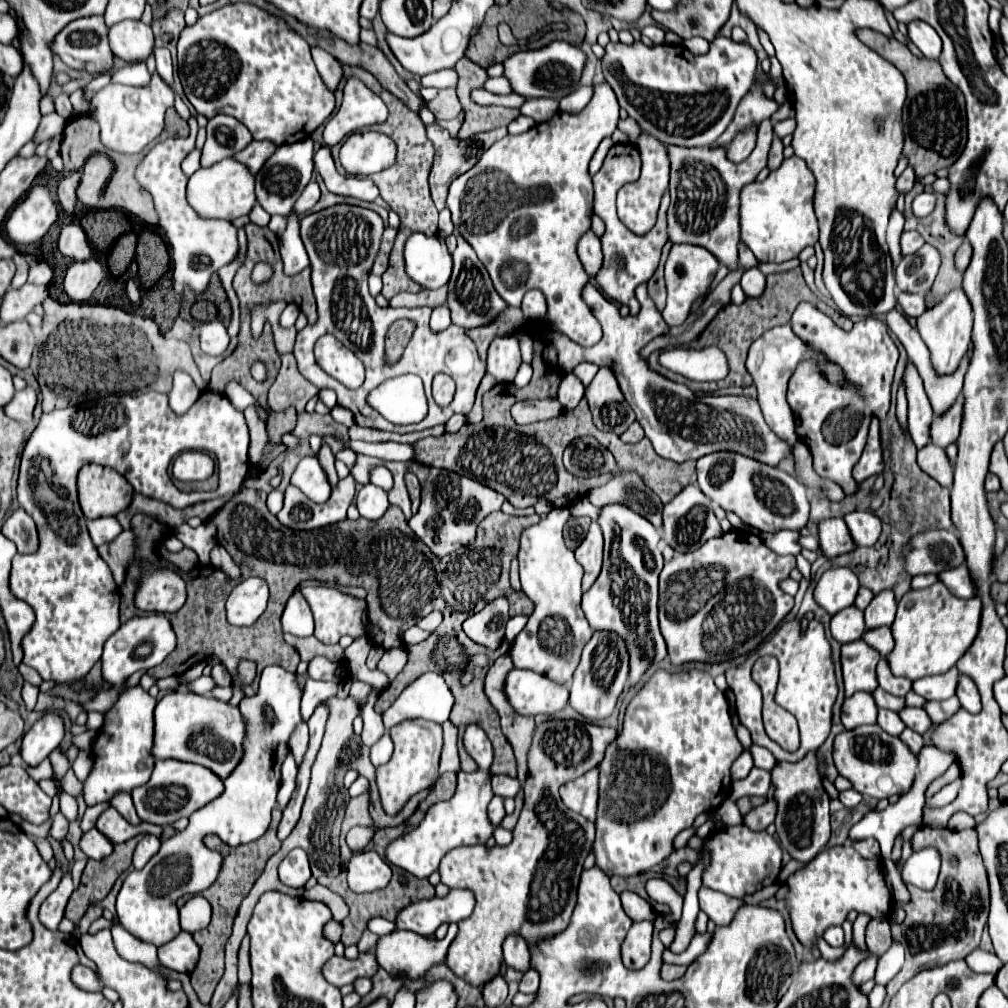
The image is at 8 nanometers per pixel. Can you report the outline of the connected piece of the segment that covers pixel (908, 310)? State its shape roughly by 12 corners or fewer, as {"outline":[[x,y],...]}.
{"outline":[[902,292],[898,304],[906,316],[920,316],[924,306],[922,294]]}

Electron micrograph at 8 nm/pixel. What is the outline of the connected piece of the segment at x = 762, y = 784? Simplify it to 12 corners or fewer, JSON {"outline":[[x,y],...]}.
{"outline":[[752,768],[744,780],[732,782],[730,798],[766,796],[770,772]]}

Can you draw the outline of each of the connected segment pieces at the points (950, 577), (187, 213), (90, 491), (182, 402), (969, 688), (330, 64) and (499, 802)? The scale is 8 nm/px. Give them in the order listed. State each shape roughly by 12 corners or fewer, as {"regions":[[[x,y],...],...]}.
{"regions":[[[966,564],[942,572],[940,582],[958,598],[974,598]],[[188,138],[158,142],[136,170],[170,244],[174,284],[206,292],[238,256],[236,226],[186,202]],[[86,464],[78,498],[88,520],[116,516],[134,488],[114,468]],[[176,372],[170,408],[184,414],[202,390],[188,374]],[[960,676],[956,696],[962,708],[978,714],[980,694],[968,676]],[[322,48],[312,58],[326,88],[334,92],[344,78],[342,64]],[[494,796],[488,806],[488,818],[498,826],[504,812],[504,798]]]}

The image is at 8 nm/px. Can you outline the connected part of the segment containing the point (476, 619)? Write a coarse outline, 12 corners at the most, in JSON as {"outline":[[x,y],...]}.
{"outline":[[506,598],[488,602],[464,622],[476,644],[496,650],[508,622]]}

